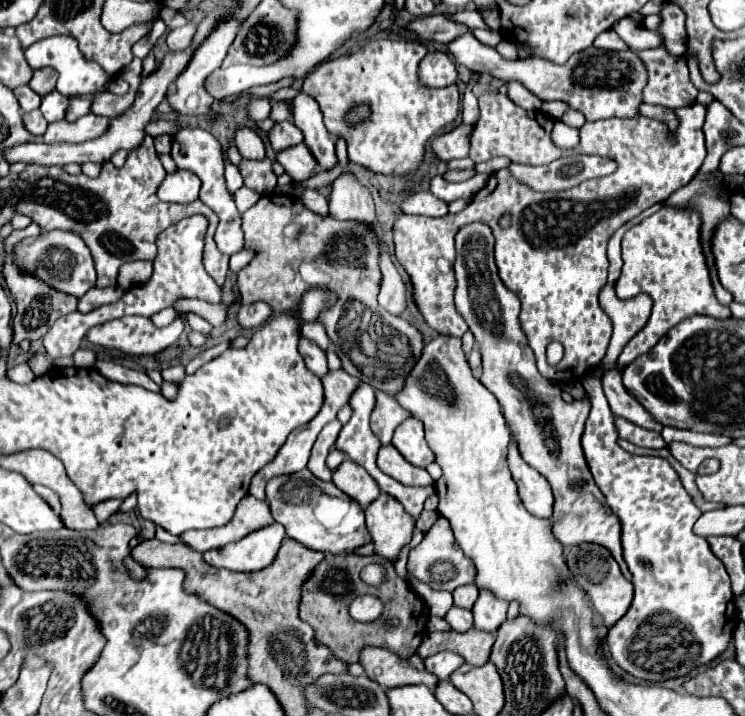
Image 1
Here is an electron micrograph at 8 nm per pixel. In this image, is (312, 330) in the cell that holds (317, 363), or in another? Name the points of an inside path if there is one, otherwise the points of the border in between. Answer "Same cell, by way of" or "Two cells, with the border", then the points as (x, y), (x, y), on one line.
Two cells, with the border (302, 337), (308, 338), (308, 341), (315, 343), (321, 350), (325, 351)

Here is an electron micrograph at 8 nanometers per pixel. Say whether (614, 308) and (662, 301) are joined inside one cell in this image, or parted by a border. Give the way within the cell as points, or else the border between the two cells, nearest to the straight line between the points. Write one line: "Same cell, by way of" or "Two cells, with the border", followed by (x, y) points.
Two cells, with the border (614, 286), (620, 299), (634, 298), (642, 293), (649, 294), (653, 299), (649, 321), (642, 330), (639, 330), (625, 344), (619, 356), (617, 366)

